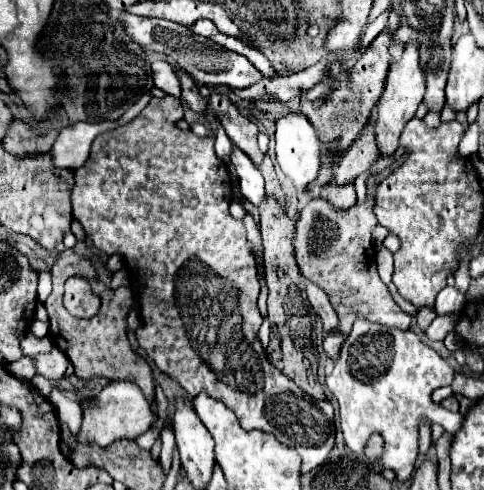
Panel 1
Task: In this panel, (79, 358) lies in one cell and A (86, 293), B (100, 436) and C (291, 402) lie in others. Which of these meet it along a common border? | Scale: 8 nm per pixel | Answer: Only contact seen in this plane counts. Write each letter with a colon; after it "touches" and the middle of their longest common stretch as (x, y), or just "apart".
A: touches (92, 291)
B: touches (136, 385)
C: touches (136, 295)

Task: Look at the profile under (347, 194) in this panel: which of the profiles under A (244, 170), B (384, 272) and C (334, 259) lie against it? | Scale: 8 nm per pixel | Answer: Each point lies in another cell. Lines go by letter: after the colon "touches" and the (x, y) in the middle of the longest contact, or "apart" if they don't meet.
A: apart
B: apart
C: touches (334, 206)

